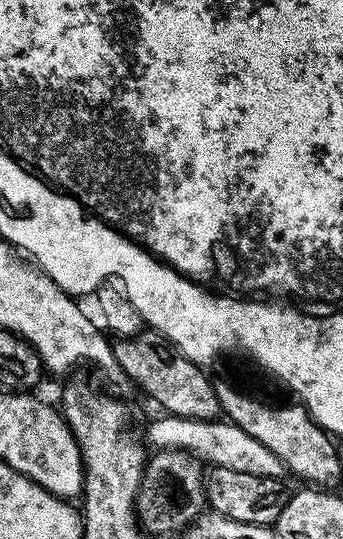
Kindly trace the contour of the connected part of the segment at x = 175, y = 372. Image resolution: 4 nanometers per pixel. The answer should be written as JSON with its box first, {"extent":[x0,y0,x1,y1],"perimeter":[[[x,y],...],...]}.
{"extent":[113,330,222,420],"perimeter":[[[143,330],[133,339],[119,339],[117,343],[113,345],[114,357],[123,375],[139,384],[162,410],[189,420],[219,419],[222,407],[214,389],[215,381],[209,380],[202,373],[205,371],[173,347],[165,336],[153,330]]]}

